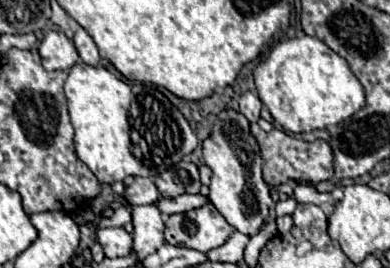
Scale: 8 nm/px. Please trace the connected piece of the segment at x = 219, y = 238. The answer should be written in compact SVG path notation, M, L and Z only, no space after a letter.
M205 202L201 208L185 214L171 214L165 220L165 240L173 246L185 246L199 252L207 252L227 242L233 234L233 226Z

